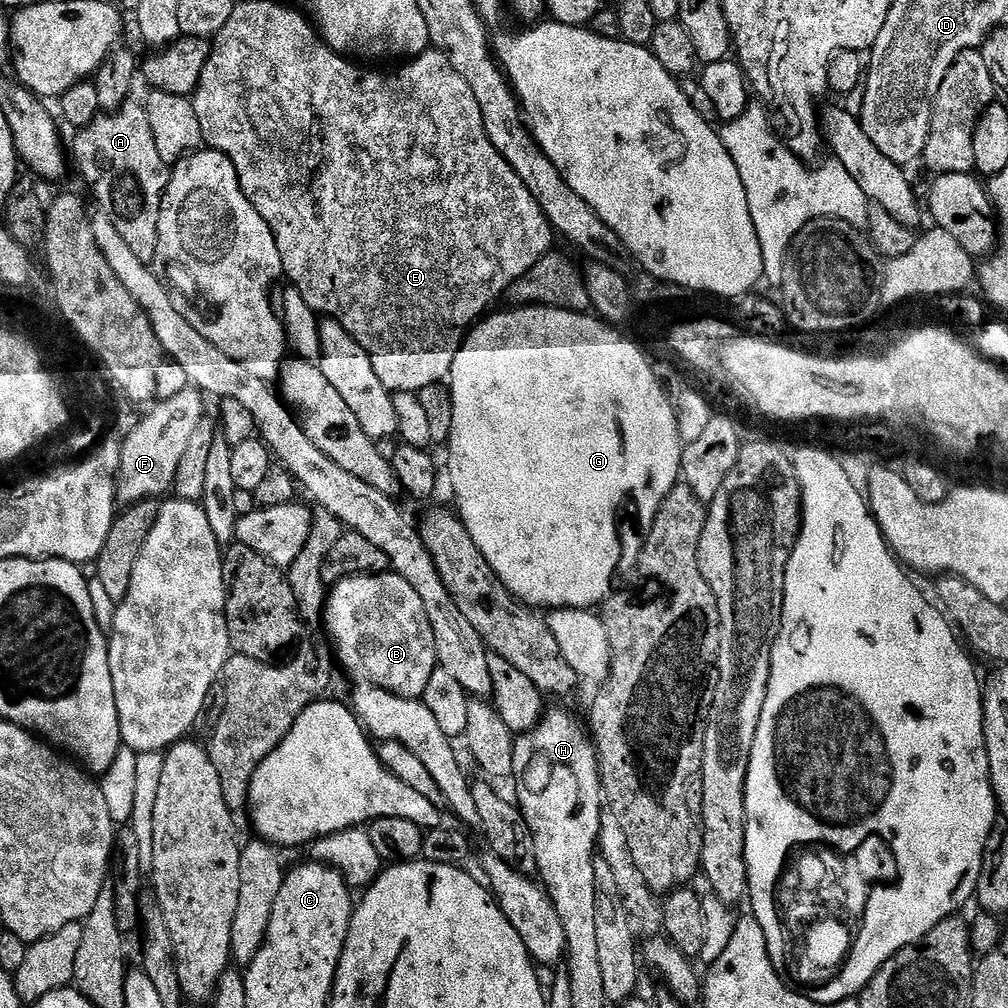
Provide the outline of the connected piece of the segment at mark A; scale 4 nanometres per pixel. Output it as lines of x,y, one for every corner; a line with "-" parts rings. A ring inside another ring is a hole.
129,102
117,112
101,114
90,126
79,129
70,156
80,167
81,178
92,187
92,196
100,203
99,211
112,221
136,257
151,265
158,256
158,218
170,168
158,155
158,146
154,146
147,107
136,103

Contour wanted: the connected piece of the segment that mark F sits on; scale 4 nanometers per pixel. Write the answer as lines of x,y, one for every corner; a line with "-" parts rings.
189,386
170,400
155,403
141,421
138,420
120,444
120,468
116,476
116,502
120,506
135,506
144,500
164,498
173,491
178,474
178,462
182,462
182,453
190,442
194,431
198,430
206,412
204,412
204,394
200,389

